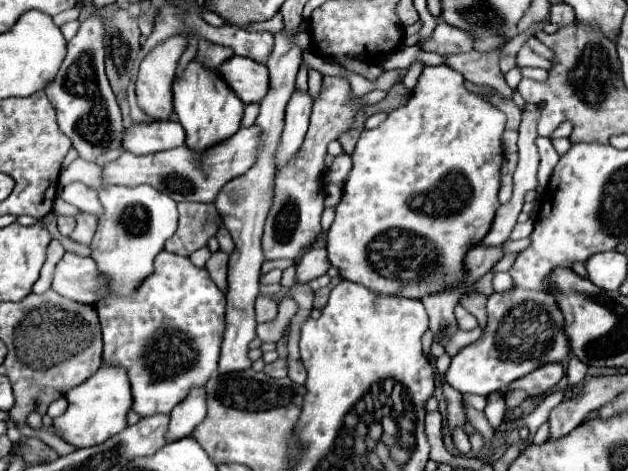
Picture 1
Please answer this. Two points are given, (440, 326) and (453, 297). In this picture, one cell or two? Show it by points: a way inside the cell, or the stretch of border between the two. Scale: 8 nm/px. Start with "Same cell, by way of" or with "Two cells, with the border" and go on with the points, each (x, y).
Same cell, by way of (447, 313)

